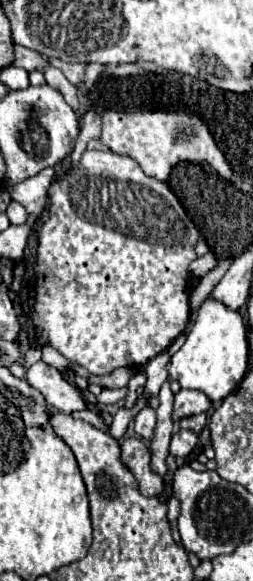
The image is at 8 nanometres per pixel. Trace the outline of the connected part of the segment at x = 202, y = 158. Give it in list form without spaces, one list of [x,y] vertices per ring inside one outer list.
[[[150,108],[130,110],[130,112],[112,112],[106,110],[102,116],[102,136],[100,140],[116,154],[134,158],[144,174],[167,181],[176,162],[208,162],[224,180],[232,180],[232,170],[216,146],[212,134],[206,130],[206,124],[190,114],[188,108],[184,110],[166,110],[156,112]]]

